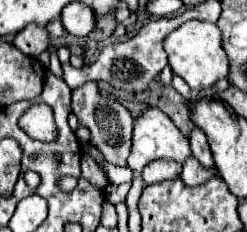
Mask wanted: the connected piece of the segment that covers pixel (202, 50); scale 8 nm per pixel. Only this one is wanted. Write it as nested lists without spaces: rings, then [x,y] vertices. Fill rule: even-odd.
[[[190,19],[166,37],[164,47],[172,71],[180,75],[194,93],[212,87],[218,79],[224,79],[228,75],[228,57],[220,43],[220,29],[214,23],[202,23],[198,19]]]

